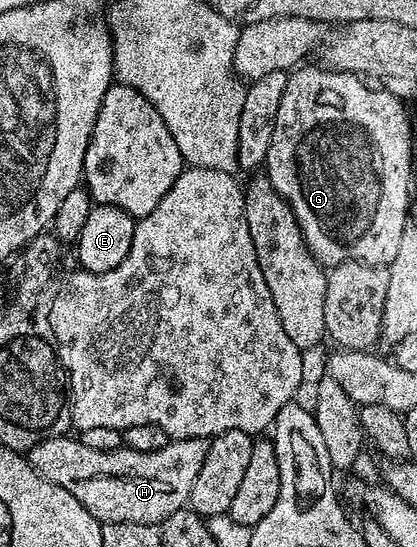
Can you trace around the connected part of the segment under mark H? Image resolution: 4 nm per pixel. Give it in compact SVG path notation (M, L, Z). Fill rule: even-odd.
M71 435L55 436L38 446L28 449L26 459L32 463L34 470L46 477L50 482L62 486L62 490L70 490L90 514L101 522L109 518L129 520L131 524L153 524L188 504L190 494L194 490L194 482L198 478L198 470L202 470L202 462L206 462L209 441L202 440L172 440L162 450L139 452L121 446L118 450L90 450L78 438Z

